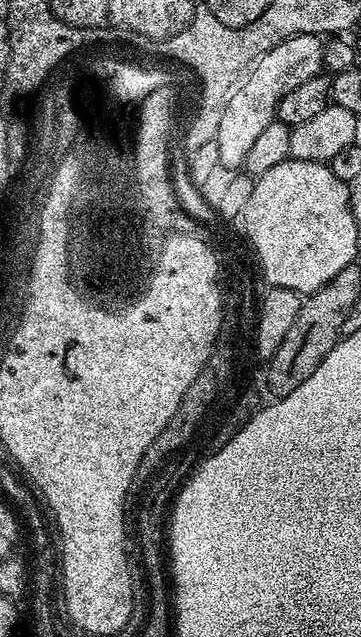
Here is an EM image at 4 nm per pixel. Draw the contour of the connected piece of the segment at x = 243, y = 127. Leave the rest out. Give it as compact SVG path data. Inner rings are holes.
M302 32L298 36L291 36L278 46L274 46L252 65L250 71L243 77L236 93L226 102L222 110L222 122L218 122L216 145L220 151L223 167L231 170L239 169L246 160L246 153L252 143L276 119L276 107L294 86L307 82L309 78L321 75L324 68L324 44L319 35Z

